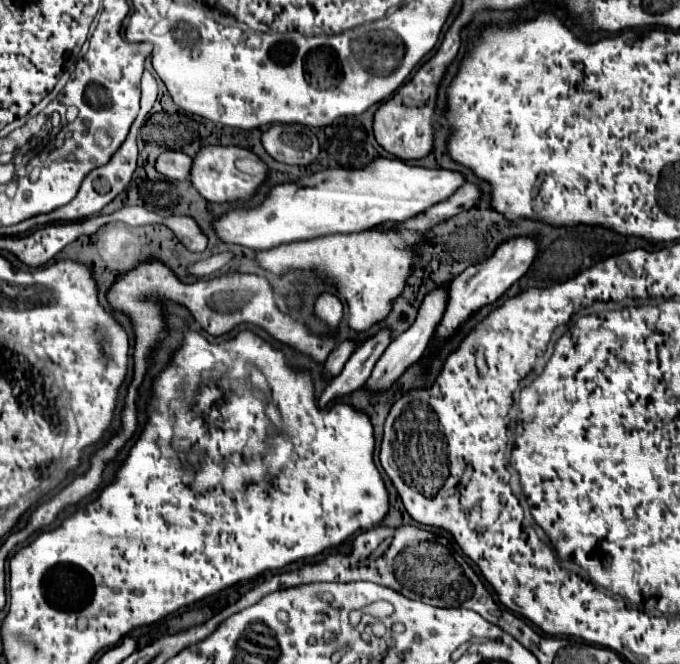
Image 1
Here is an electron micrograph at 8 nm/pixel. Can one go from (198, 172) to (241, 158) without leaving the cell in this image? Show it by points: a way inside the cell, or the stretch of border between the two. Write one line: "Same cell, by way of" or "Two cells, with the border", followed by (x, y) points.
Same cell, by way of (228, 151)

